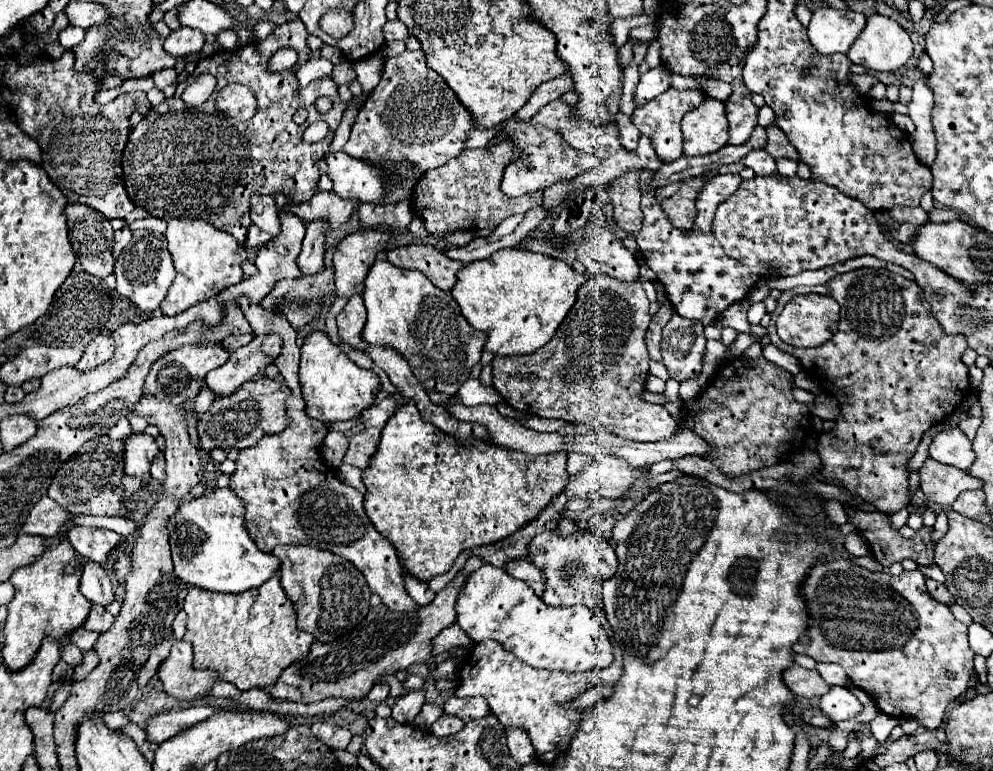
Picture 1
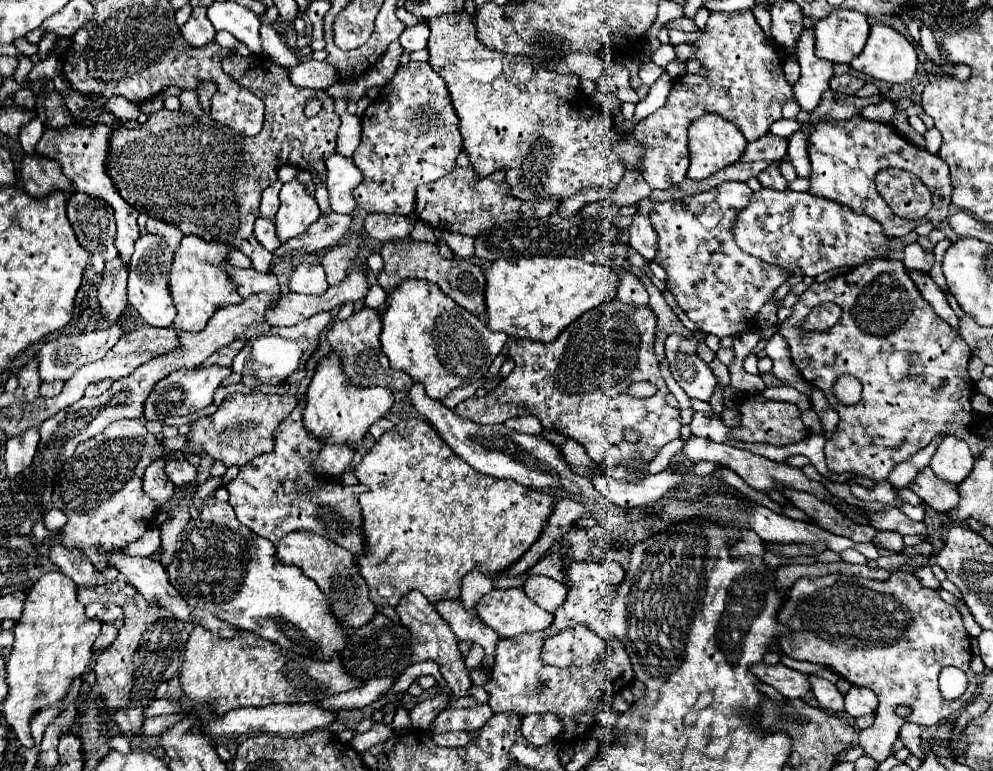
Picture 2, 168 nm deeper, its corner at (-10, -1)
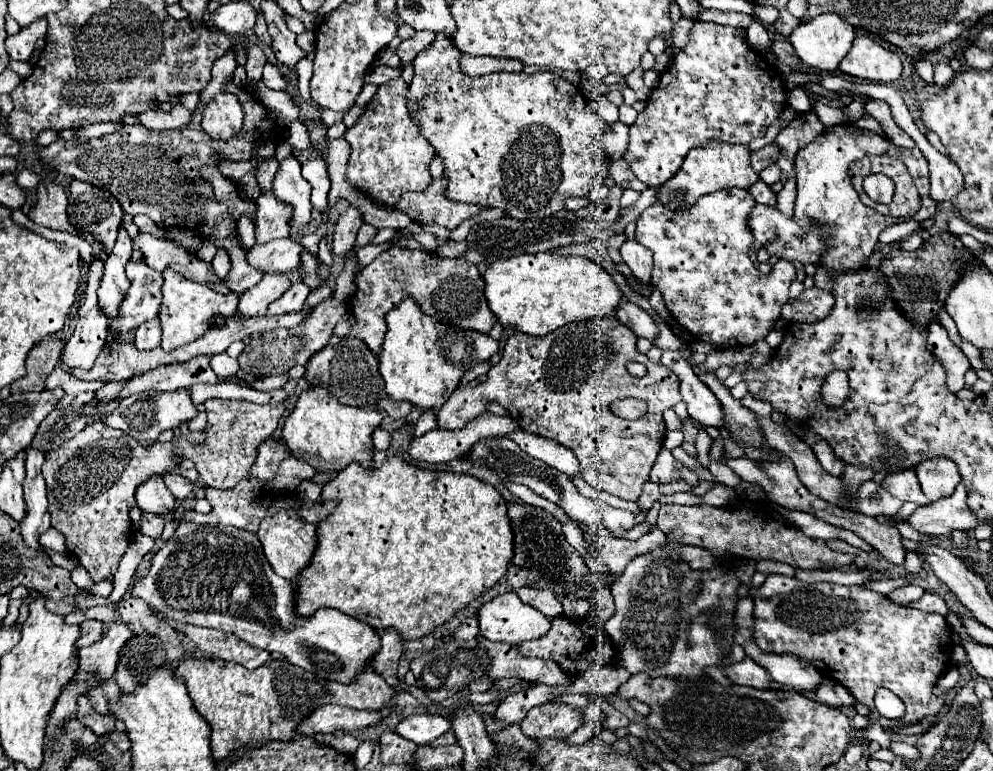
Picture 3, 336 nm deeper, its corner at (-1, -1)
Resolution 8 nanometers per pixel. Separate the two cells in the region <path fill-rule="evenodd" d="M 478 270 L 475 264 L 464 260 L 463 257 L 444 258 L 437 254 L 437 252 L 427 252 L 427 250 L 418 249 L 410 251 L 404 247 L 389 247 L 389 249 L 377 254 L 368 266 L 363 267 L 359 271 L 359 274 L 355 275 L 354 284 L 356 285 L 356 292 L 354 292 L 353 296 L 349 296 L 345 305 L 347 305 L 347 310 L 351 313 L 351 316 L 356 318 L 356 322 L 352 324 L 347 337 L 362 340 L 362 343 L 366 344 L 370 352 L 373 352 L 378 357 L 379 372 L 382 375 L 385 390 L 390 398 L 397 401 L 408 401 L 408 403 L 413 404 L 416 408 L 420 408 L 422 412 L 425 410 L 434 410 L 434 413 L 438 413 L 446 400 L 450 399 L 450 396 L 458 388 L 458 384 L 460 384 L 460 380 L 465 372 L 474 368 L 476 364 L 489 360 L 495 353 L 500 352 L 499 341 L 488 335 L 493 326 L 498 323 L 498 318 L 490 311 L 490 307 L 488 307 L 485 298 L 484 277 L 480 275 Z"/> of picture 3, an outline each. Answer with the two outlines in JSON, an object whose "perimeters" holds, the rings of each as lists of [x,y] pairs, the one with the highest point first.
{"perimeters":[[[[389,247],[389,249],[383,250],[382,253],[377,254],[373,258],[368,266],[363,267],[358,275],[355,275],[354,284],[356,285],[356,292],[354,292],[353,296],[349,296],[345,305],[347,305],[347,310],[351,313],[351,316],[356,318],[356,322],[352,324],[347,337],[362,340],[362,343],[366,344],[370,352],[379,357],[387,332],[385,316],[390,310],[398,307],[400,302],[403,299],[407,299],[407,297],[412,298],[425,314],[428,314],[431,318],[443,321],[443,324],[488,334],[493,326],[498,323],[498,318],[488,307],[485,298],[484,277],[480,275],[478,270],[475,264],[464,260],[463,257],[444,258],[437,254],[437,252],[427,252],[427,250],[418,249],[410,251],[404,247]]],[[[412,298],[403,299],[398,307],[390,310],[385,316],[387,332],[379,353],[379,372],[382,375],[387,395],[393,400],[408,401],[422,412],[434,410],[438,413],[446,400],[453,395],[465,372],[476,364],[489,360],[492,355],[500,352],[499,341],[488,334],[464,330],[454,325],[443,324],[443,321],[431,318],[422,311]]]]}

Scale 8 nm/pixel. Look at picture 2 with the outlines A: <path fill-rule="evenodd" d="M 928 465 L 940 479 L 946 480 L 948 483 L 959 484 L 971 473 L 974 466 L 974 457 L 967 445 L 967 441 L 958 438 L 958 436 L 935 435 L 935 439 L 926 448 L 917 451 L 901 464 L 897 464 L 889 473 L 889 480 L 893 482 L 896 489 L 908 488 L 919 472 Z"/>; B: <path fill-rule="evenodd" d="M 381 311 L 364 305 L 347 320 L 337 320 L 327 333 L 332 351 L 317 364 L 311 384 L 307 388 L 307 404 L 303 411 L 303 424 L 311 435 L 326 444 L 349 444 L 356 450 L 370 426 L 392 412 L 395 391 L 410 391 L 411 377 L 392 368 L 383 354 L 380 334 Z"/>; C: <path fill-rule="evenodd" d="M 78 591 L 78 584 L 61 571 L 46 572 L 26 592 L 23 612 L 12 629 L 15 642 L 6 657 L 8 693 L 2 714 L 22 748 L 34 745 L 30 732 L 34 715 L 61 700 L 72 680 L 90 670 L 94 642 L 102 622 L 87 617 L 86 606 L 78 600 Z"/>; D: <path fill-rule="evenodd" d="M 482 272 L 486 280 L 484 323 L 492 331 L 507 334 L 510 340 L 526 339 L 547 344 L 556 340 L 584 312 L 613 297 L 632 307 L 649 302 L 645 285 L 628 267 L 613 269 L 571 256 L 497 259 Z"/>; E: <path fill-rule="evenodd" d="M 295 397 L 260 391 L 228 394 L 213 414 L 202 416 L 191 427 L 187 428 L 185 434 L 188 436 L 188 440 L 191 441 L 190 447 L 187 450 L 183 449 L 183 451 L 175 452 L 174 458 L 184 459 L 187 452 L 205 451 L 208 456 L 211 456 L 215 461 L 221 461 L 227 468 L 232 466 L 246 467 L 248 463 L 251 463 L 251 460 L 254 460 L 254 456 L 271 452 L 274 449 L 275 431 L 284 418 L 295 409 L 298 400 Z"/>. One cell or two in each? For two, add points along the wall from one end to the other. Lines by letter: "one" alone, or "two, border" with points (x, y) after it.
A: two, border (944, 435), (931, 456), (929, 464)
B: two, border (331, 352), (338, 356), (343, 373), (350, 382), (358, 386), (378, 384), (394, 391)
C: one
D: two, border (616, 269), (615, 275), (618, 278), (616, 296)
E: one

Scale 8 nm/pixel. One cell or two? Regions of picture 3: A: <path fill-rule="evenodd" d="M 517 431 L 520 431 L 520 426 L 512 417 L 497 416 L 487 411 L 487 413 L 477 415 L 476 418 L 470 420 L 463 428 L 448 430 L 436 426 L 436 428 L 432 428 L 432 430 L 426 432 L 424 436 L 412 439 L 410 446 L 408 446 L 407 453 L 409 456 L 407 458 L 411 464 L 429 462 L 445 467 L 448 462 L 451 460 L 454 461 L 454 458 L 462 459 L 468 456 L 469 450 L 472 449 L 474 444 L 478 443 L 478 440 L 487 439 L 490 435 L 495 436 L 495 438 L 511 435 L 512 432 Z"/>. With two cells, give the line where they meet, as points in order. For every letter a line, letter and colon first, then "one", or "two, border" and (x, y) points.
A: one

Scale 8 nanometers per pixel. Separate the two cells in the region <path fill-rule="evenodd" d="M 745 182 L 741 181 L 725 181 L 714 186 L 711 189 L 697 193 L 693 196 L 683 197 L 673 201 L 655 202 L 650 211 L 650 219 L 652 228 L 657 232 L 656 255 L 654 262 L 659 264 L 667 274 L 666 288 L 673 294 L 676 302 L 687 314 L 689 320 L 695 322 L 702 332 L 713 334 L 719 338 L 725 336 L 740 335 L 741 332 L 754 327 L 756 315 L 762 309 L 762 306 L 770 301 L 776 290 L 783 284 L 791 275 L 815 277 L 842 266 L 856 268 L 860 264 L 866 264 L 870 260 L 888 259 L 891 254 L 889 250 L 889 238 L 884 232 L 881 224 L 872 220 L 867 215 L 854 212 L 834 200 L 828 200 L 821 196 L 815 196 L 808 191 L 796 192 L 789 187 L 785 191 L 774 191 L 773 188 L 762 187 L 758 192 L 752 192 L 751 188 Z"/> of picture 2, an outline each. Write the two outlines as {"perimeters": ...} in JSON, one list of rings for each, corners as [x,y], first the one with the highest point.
{"perimeters":[[[[725,181],[693,196],[655,202],[650,211],[652,228],[657,232],[654,262],[667,274],[666,288],[673,294],[689,320],[695,322],[702,332],[719,338],[737,337],[746,329],[754,327],[756,315],[762,306],[772,299],[776,290],[792,275],[743,252],[738,243],[735,243],[731,233],[732,224],[738,213],[747,207],[752,195],[751,188],[747,185],[741,181]]],[[[762,187],[758,192],[752,192],[747,207],[735,217],[731,233],[743,252],[786,270],[793,276],[815,277],[842,266],[856,268],[870,260],[888,259],[891,254],[890,239],[876,220],[852,211],[840,202],[812,195],[808,191],[796,192],[789,187],[785,191]]]]}

